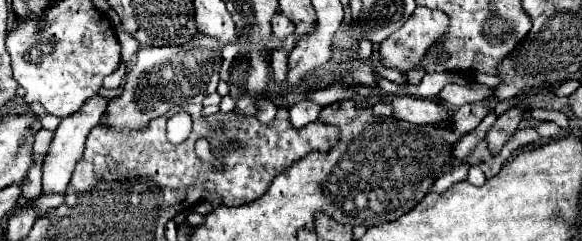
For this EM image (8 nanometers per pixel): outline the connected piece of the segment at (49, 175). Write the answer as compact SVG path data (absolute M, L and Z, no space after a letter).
M95 97L95 99L89 99L87 105L83 105L77 113L71 113L69 117L65 117L61 121L61 125L55 131L55 139L51 143L49 155L47 155L47 159L43 163L43 193L65 192L75 168L75 163L83 155L85 139L87 139L89 131L101 121L101 115L105 113L105 107L107 107L107 99Z

